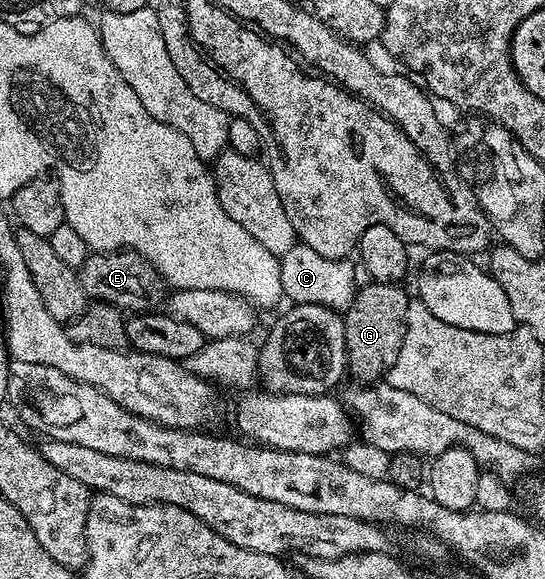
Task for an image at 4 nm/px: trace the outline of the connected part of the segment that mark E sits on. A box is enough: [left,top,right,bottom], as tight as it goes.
[76,249,167,313]

